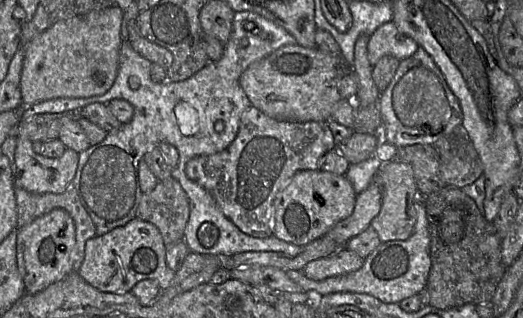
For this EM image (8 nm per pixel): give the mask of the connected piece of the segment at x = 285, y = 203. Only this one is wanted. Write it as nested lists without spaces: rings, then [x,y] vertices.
[[[321,170],[296,173],[276,195],[272,205],[272,232],[279,240],[305,246],[319,239],[336,223],[349,217],[355,207],[357,194],[345,175]]]

